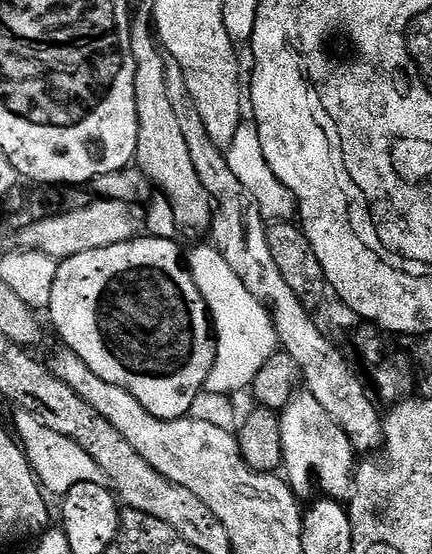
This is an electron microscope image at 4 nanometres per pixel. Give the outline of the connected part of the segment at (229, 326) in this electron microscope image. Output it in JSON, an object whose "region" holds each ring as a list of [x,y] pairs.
{"region":[[[213,244],[198,245],[188,253],[188,268],[204,299],[216,334],[214,362],[212,371],[208,371],[205,390],[217,395],[234,395],[241,389],[249,390],[260,367],[264,367],[270,356],[280,349],[270,311],[255,299],[248,287],[244,287],[240,275],[228,267],[228,259],[224,259]]]}

